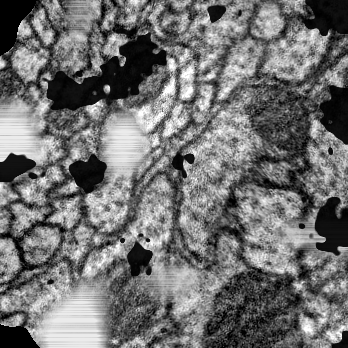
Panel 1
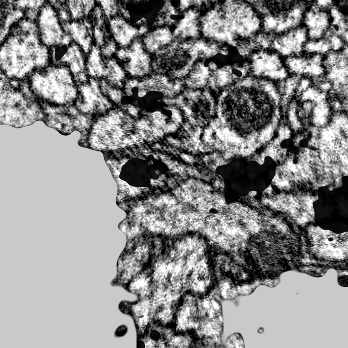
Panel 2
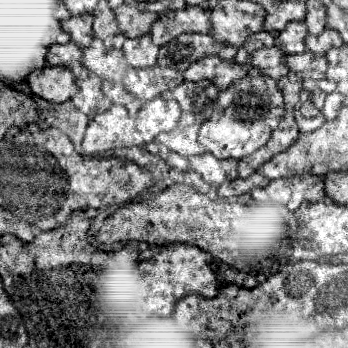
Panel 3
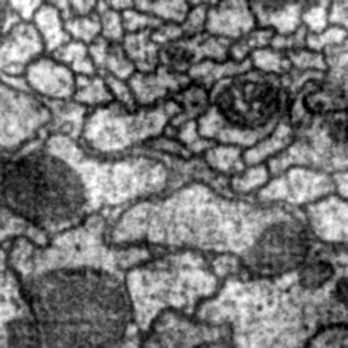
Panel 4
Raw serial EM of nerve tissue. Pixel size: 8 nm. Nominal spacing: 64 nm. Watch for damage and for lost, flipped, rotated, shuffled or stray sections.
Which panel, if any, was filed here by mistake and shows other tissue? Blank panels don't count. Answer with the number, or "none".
none

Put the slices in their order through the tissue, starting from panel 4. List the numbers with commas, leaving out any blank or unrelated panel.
4, 1, 2, 3

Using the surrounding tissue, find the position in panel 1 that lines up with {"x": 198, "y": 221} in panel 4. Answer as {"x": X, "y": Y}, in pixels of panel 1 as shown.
{"x": 211, "y": 162}

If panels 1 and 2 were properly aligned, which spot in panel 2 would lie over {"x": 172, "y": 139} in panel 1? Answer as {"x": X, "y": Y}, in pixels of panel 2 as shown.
{"x": 208, "y": 166}

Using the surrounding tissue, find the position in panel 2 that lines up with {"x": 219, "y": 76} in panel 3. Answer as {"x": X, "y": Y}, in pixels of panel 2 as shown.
{"x": 218, "y": 81}

